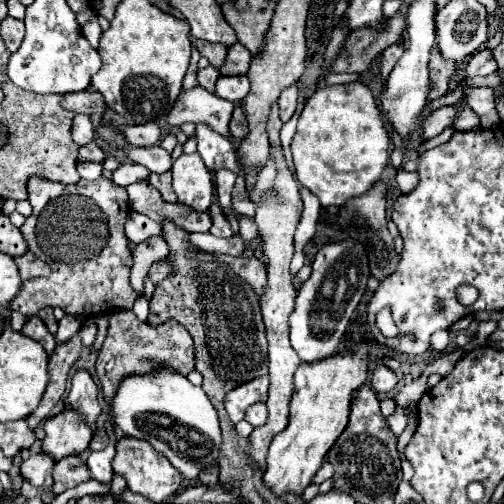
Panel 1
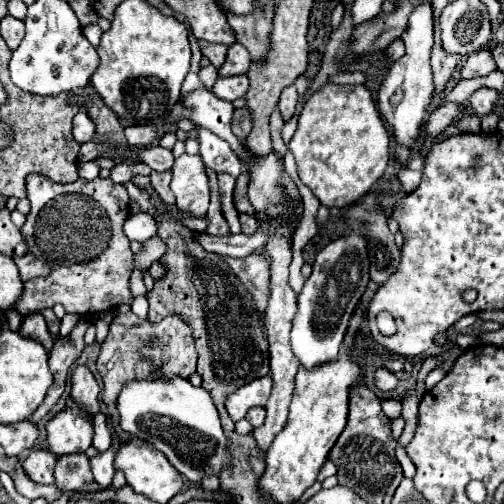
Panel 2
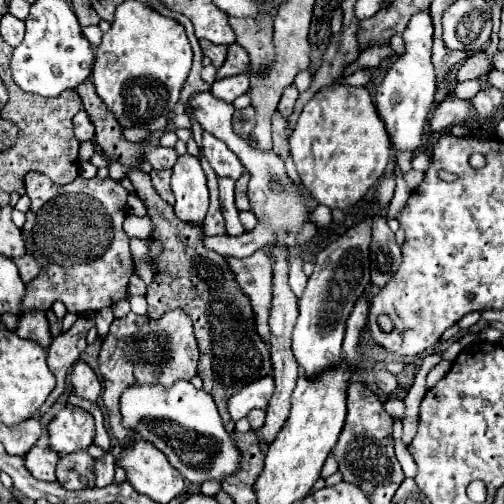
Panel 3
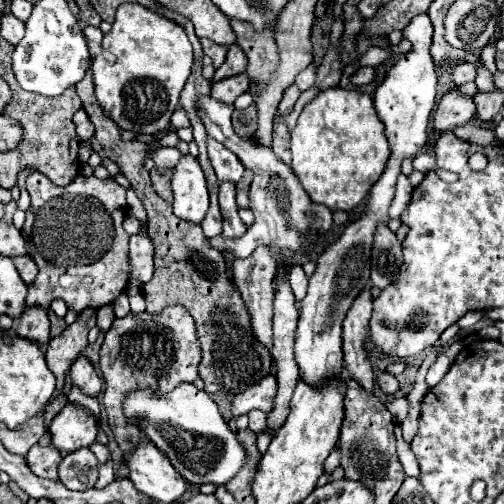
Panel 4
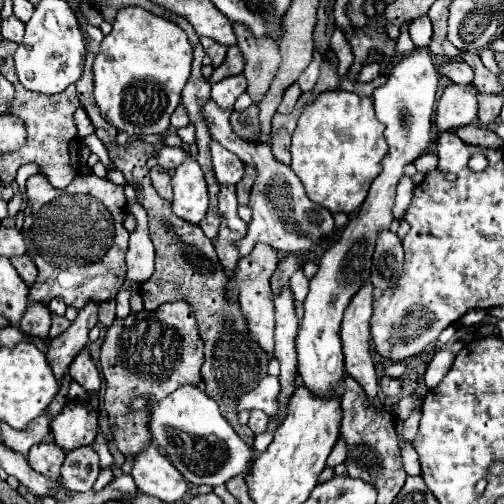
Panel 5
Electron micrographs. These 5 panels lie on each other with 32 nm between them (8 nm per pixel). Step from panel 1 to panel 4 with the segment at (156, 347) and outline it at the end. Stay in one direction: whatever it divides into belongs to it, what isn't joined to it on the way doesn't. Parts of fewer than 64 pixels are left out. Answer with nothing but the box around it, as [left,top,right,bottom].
[100,304,202,454]

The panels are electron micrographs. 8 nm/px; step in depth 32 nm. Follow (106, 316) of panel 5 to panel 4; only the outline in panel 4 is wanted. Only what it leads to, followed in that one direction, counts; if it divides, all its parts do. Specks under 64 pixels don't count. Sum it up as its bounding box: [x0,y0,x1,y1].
[96,304,114,330]

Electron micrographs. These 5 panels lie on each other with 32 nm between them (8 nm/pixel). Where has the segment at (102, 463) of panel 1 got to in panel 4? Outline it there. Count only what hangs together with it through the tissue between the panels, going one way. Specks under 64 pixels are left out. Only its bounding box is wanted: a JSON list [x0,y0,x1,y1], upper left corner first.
[95,461,115,489]

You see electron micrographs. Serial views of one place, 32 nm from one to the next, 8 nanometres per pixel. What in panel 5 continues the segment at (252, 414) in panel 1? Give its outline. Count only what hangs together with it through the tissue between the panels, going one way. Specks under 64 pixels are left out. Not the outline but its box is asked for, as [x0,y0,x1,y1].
[248,410,270,434]

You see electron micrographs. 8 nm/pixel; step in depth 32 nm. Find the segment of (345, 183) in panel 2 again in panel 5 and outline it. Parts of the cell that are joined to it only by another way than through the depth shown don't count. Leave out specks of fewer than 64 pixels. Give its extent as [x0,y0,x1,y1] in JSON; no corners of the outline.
[292,90,388,214]

